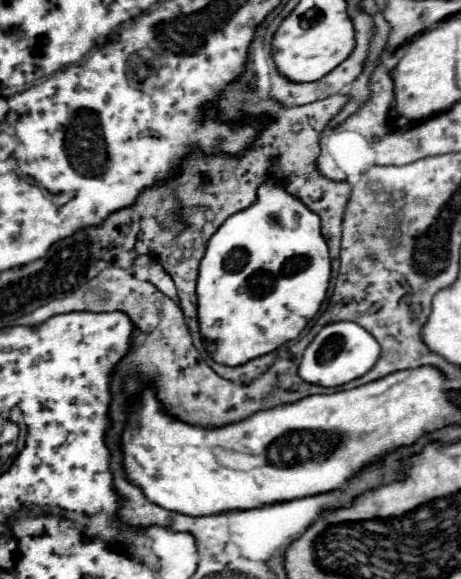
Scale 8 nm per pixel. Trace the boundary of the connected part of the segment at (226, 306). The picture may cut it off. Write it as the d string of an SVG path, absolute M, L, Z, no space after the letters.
M266 184L266 188L262 188L262 192L258 192L258 204L252 204L250 208L246 208L246 212L240 212L240 218L228 220L228 238L210 238L206 254L200 262L196 296L198 296L200 334L202 334L204 342L208 344L206 352L218 364L230 367L242 366L248 360L254 360L254 358L268 354L268 352L274 352L278 346L286 344L288 340L294 340L304 330L304 326L314 318L314 314L320 310L320 304L326 298L328 282L330 282L330 256L328 256L326 240L318 228L318 216L314 216L314 212L310 212L308 208L302 208L302 204L298 204L298 200L290 200L290 196L286 196L286 192L282 192L282 188L270 188L270 184Z

